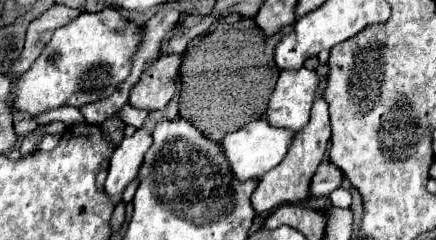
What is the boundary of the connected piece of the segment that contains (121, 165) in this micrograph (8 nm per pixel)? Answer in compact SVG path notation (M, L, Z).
M137 128L133 136L125 136L121 140L121 144L115 148L111 156L109 172L105 180L105 192L109 192L109 196L121 194L125 186L137 176L145 160L145 152L151 144L153 144L153 136L145 128Z

